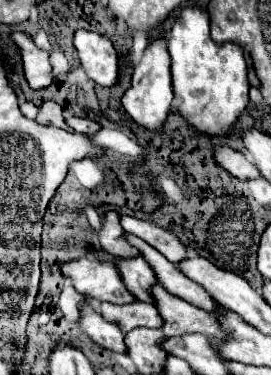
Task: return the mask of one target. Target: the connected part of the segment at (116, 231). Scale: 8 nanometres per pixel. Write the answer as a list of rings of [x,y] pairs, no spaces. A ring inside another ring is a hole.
[[[106,211],[102,227],[96,231],[102,249],[106,253],[114,255],[114,257],[134,257],[134,255],[138,255],[138,251],[122,239],[122,233],[124,231],[120,227],[120,215],[116,211]]]

